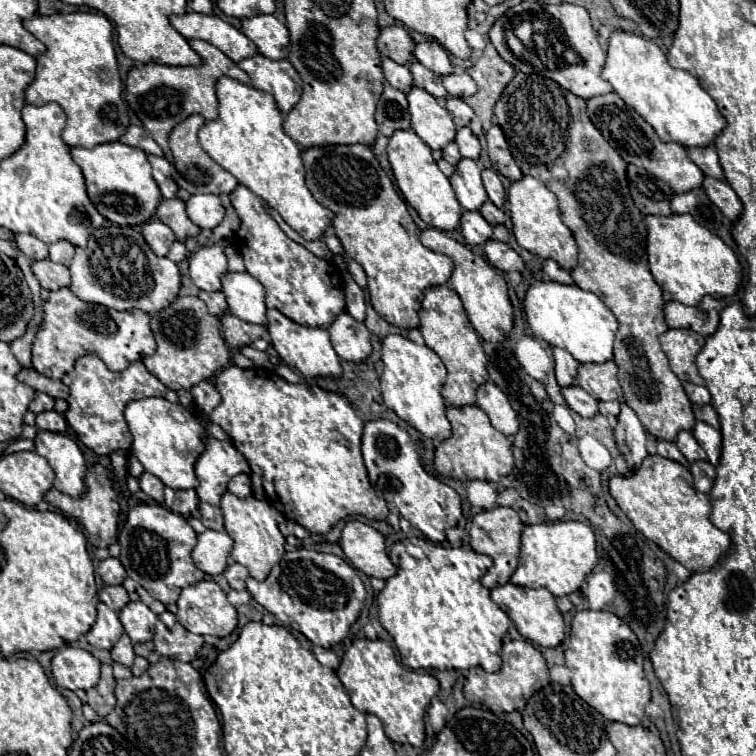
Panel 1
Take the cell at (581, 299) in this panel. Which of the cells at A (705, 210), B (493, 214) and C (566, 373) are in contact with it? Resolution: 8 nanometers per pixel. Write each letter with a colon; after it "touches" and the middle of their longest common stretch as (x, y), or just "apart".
A: apart
B: apart
C: touches (567, 352)

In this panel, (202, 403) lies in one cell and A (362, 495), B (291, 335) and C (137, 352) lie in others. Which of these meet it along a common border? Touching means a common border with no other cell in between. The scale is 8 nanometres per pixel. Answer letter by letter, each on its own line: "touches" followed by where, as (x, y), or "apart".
A: touches (218, 393)
B: apart
C: apart

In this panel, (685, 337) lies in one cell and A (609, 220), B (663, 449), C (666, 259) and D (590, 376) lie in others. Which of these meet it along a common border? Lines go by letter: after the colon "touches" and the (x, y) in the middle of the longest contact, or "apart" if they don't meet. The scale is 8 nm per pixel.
A: touches (667, 357)
B: apart
C: apart
D: apart

